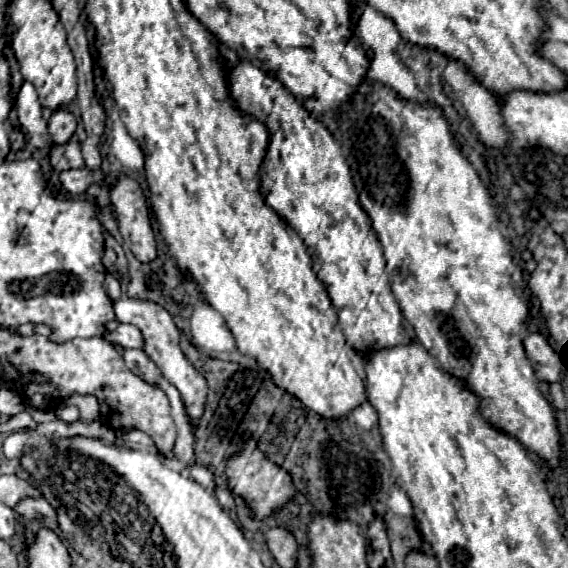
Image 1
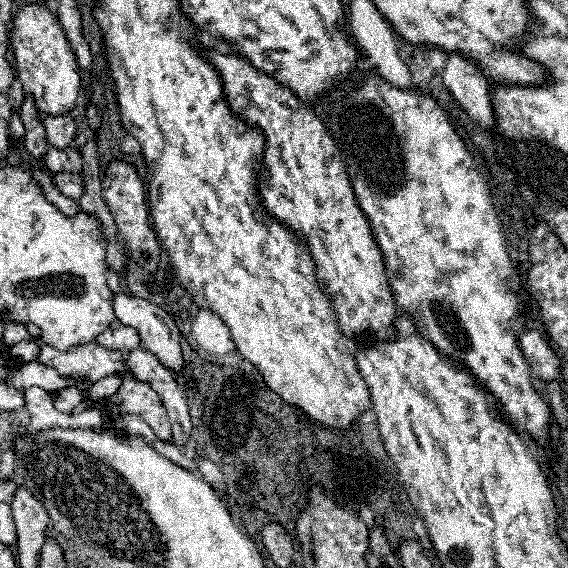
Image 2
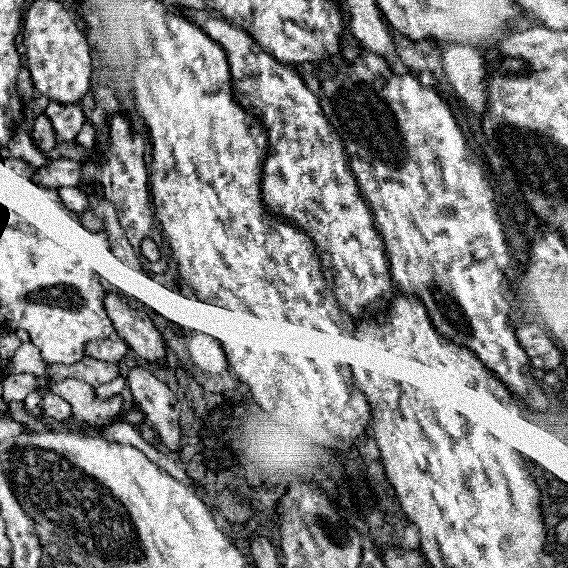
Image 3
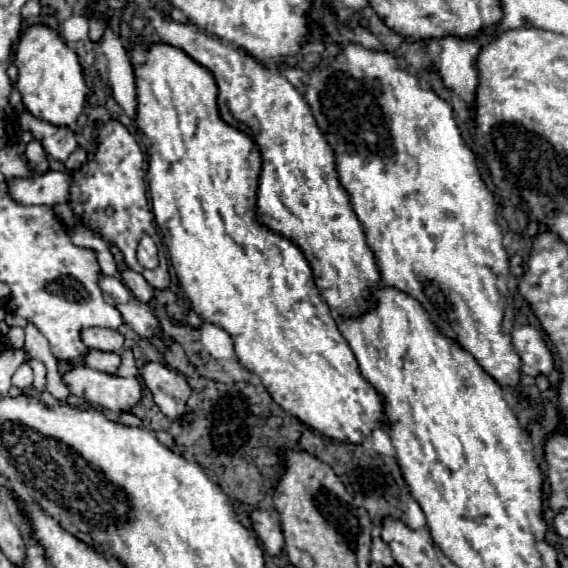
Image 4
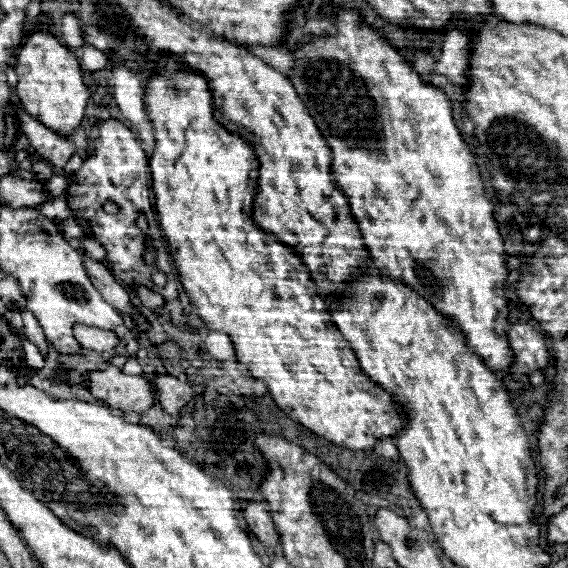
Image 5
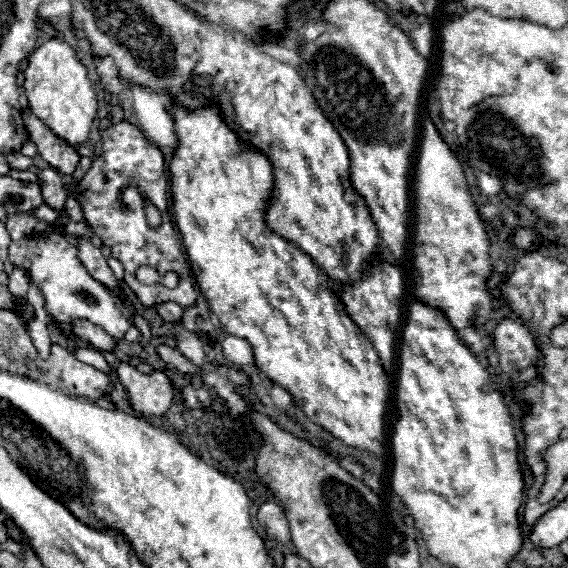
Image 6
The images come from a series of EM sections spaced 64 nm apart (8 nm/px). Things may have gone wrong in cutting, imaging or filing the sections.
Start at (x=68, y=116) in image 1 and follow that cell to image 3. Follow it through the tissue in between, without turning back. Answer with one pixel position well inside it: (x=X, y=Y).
(x=68, y=120)

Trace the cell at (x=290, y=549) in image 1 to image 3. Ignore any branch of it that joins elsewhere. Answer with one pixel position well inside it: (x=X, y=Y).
(x=268, y=563)

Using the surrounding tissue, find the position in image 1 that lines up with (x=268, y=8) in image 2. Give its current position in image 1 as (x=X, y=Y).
(x=268, y=8)

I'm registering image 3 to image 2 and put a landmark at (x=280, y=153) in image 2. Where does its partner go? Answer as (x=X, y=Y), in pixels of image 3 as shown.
(x=285, y=143)

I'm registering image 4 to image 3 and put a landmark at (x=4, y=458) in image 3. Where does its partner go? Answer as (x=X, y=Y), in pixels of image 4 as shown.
(x=10, y=446)

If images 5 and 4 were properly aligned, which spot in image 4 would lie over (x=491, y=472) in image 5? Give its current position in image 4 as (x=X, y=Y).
(x=491, y=472)

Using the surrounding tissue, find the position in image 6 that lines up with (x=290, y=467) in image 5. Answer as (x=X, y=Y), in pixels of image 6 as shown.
(x=310, y=470)

